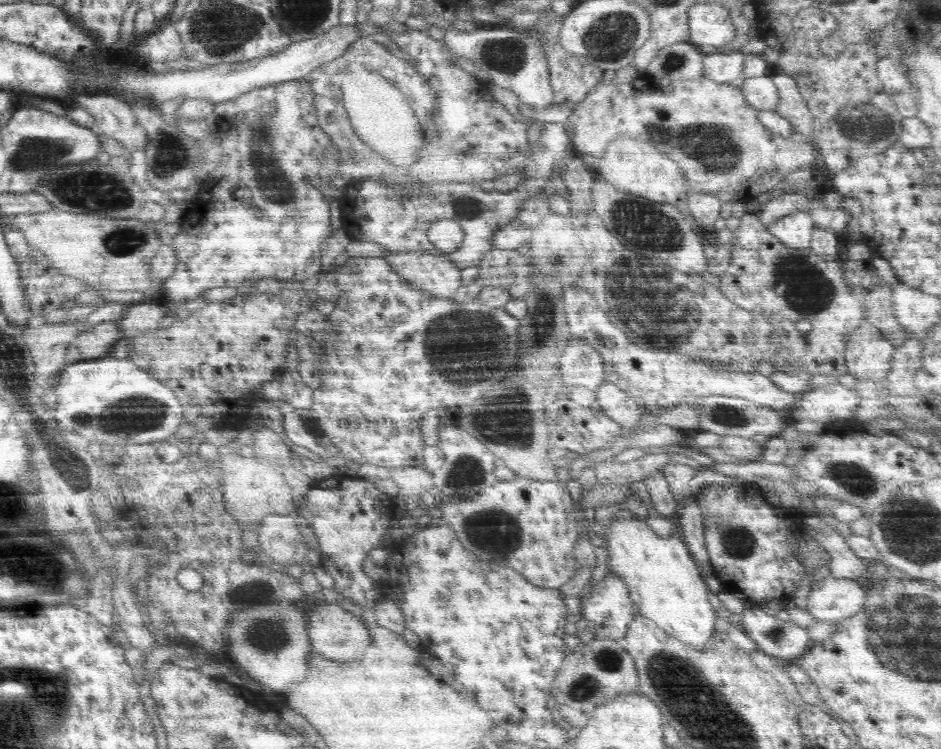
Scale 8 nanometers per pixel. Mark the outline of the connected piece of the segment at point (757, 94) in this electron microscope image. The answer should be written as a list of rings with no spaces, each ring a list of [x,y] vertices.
[[[770,74],[760,77],[744,78],[738,83],[747,104],[758,111],[774,111],[780,102],[780,95]]]

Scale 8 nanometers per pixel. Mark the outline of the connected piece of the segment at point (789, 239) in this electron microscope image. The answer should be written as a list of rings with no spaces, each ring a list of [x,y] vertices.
[[[806,211],[789,214],[769,226],[772,235],[792,249],[810,248],[813,230],[812,217]]]

